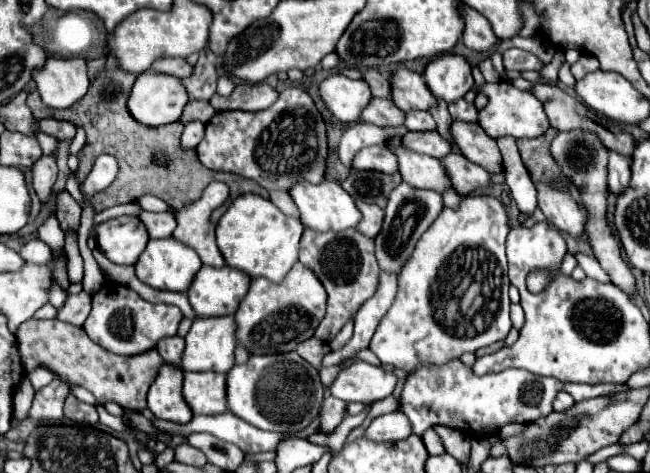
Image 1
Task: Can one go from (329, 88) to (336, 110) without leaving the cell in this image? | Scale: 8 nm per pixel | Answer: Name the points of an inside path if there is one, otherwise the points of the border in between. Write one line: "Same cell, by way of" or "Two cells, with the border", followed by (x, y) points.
Same cell, by way of (338, 99)

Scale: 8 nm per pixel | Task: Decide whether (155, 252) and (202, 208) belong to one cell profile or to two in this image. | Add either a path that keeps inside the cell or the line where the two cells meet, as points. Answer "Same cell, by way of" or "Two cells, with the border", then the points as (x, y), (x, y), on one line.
Two cells, with the border (173, 235), (183, 244), (191, 246), (199, 254), (199, 258), (201, 258), (201, 262), (204, 265)

